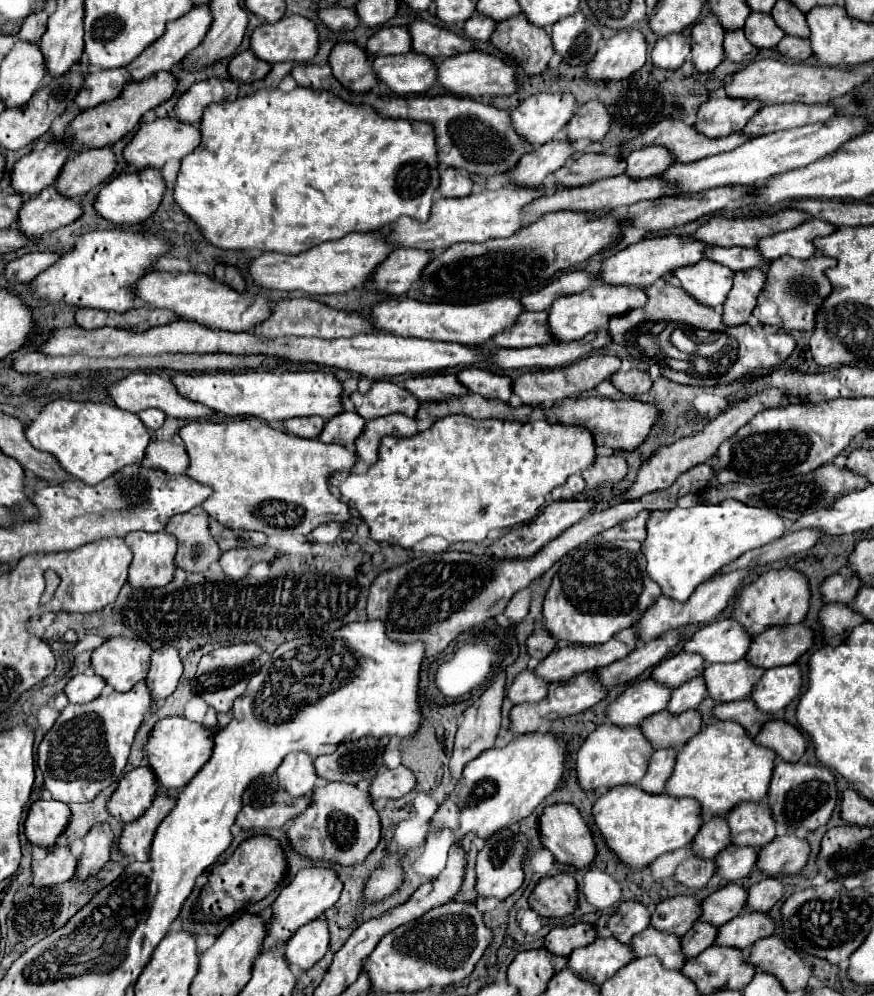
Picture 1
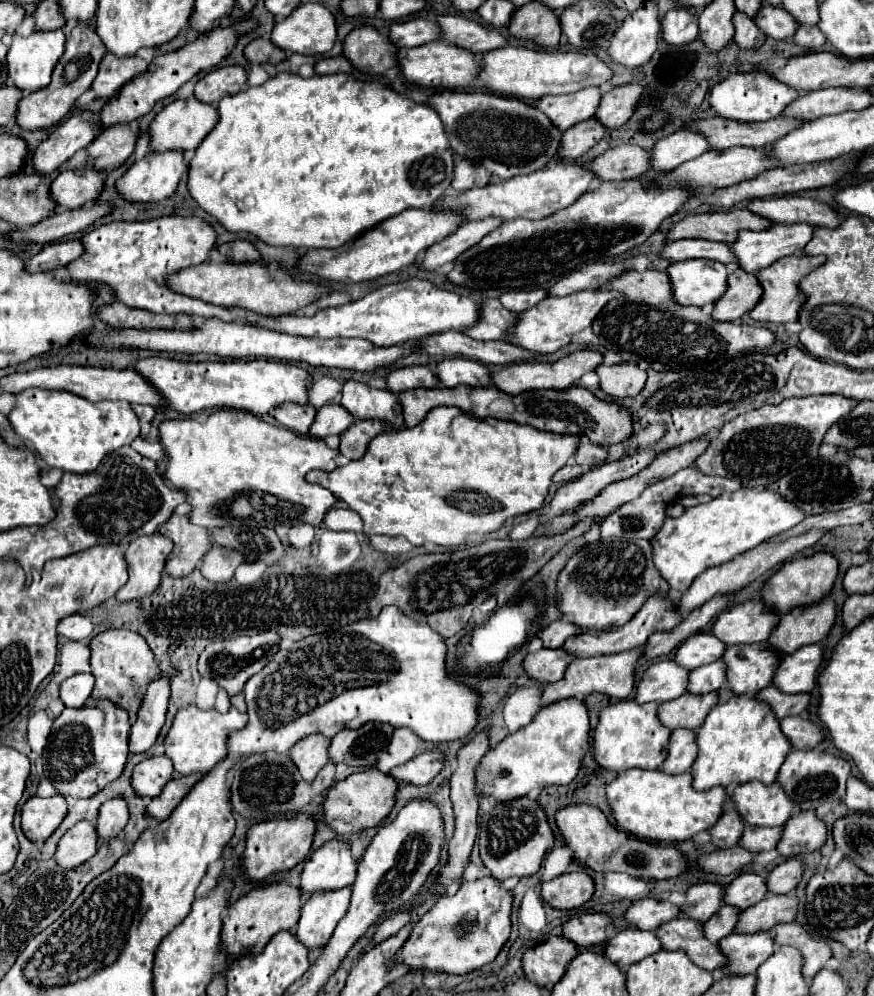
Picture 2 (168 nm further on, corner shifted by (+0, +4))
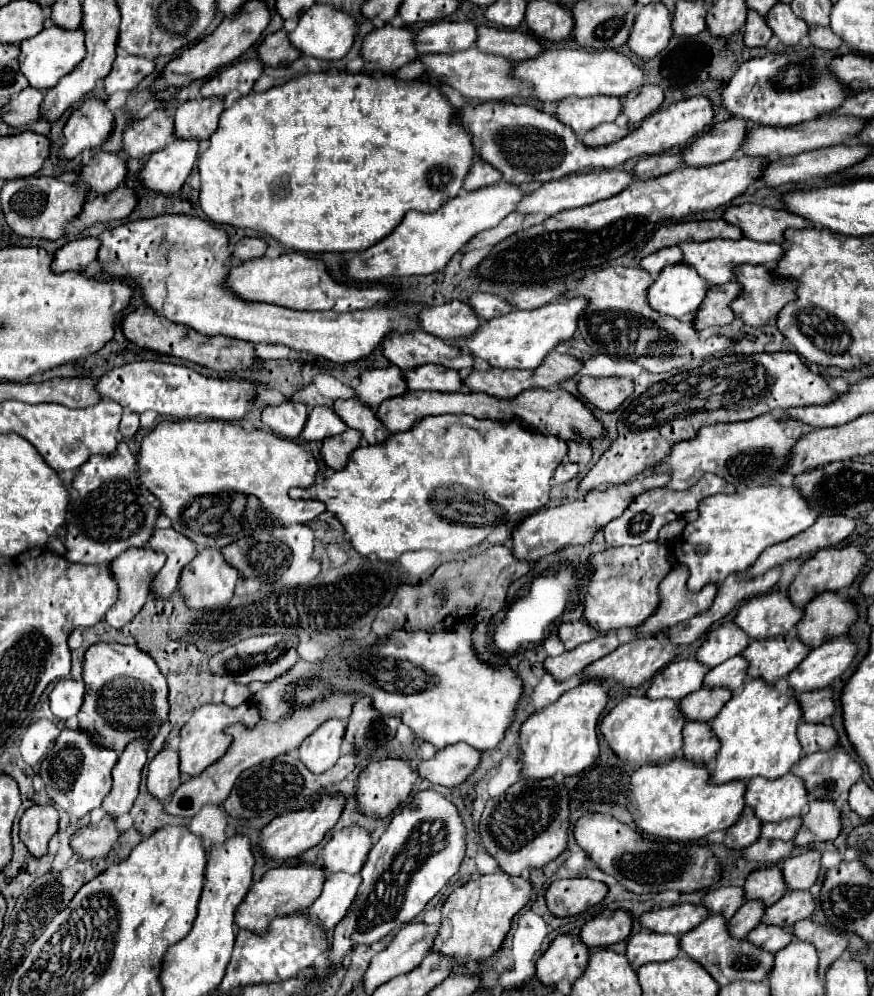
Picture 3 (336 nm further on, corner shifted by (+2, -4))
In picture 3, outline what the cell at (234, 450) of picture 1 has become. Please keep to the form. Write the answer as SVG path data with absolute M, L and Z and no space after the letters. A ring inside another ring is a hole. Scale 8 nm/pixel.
M161 421L145 439L139 451L139 479L161 499L161 511L173 521L173 527L197 545L225 547L245 535L289 527L293 523L311 523L325 511L317 499L291 499L291 487L309 487L319 473L317 459L301 445L261 429L243 429L225 421Z

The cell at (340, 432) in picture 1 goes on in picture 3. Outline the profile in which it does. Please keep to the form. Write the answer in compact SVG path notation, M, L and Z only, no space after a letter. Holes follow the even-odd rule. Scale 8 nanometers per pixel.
M315 407L309 413L307 425L301 433L301 437L305 441L323 441L325 437L333 437L341 433L341 425L345 425L341 421L341 417L337 417L337 413L333 413L333 409L329 407Z

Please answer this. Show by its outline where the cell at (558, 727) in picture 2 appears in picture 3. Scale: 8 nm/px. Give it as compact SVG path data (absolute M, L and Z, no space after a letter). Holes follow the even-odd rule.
M583 681L563 693L555 703L531 715L519 733L521 779L549 779L557 773L573 777L595 763L599 757L597 721L607 703L607 691L601 681Z

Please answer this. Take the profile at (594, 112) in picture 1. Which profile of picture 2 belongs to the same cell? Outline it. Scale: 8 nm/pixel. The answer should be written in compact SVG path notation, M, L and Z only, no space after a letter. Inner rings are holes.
M627 83L621 87L613 87L611 91L603 93L603 101L595 117L599 117L599 121L603 121L603 125L609 125L611 129L621 127L631 119L643 91L645 87L641 83Z

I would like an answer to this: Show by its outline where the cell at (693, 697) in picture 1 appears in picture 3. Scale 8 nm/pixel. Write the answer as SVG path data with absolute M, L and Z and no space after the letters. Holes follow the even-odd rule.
M733 657L713 669L705 675L703 687L727 687L731 691L737 691L745 683L745 659L743 657Z

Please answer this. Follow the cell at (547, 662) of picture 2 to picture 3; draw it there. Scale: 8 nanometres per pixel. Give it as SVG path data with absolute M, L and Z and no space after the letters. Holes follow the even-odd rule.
M615 631L599 633L593 641L583 643L583 645L575 647L573 651L565 651L563 655L557 655L557 657L547 657L543 661L543 667L557 681L567 681L573 675L579 675L593 661L597 661L597 659L605 657L607 653L615 651L617 647L619 647L619 641L617 641Z

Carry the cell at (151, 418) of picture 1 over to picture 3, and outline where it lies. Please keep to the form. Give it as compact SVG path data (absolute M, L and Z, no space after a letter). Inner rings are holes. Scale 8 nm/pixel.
M125 413L121 419L121 429L119 429L123 439L133 437L137 433L137 429L139 429L139 415L137 413Z

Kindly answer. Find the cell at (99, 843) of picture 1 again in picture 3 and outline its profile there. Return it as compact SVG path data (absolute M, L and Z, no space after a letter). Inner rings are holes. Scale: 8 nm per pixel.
M147 737L145 741L131 741L119 755L117 765L113 767L113 789L109 797L105 797L103 801L103 809L113 819L127 813L133 807L133 801L139 793L141 769L147 763L149 745L151 739Z

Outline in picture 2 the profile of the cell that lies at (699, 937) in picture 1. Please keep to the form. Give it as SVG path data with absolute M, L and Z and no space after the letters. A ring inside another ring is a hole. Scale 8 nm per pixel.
M723 905L723 909L707 921L707 937L711 937L711 941L721 941L723 937L731 935L735 931L739 915L741 915L739 907Z

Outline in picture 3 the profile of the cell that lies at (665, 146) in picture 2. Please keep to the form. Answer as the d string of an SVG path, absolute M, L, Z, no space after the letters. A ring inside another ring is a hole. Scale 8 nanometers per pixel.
M727 119L723 123L715 123L707 133L695 137L691 145L681 151L685 167L699 165L717 165L733 157L733 153L743 143L747 133L747 121L743 119Z

